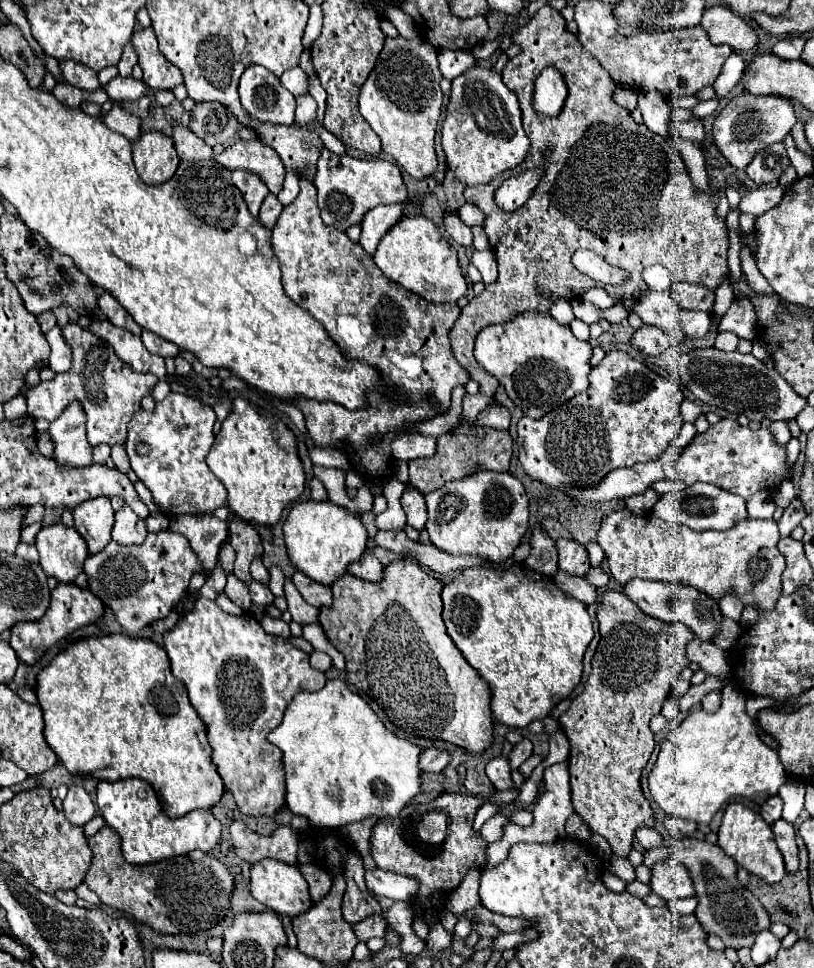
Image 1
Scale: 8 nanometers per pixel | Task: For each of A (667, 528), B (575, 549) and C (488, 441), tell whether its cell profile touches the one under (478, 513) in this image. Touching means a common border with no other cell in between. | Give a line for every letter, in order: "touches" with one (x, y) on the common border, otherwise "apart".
A: apart
B: apart
C: touches (465, 477)

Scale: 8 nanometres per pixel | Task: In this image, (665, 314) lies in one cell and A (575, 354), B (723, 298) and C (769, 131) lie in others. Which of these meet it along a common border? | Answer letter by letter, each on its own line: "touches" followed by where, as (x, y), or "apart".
A: apart
B: apart
C: apart

